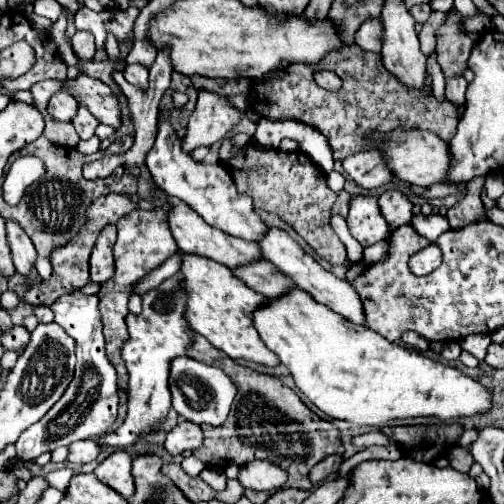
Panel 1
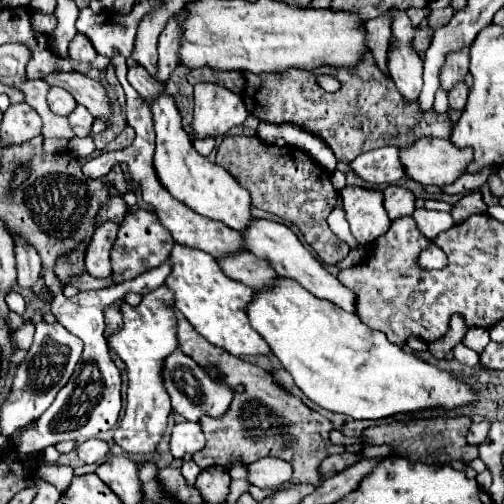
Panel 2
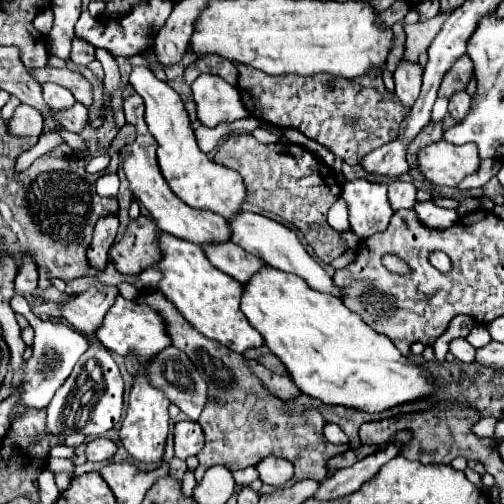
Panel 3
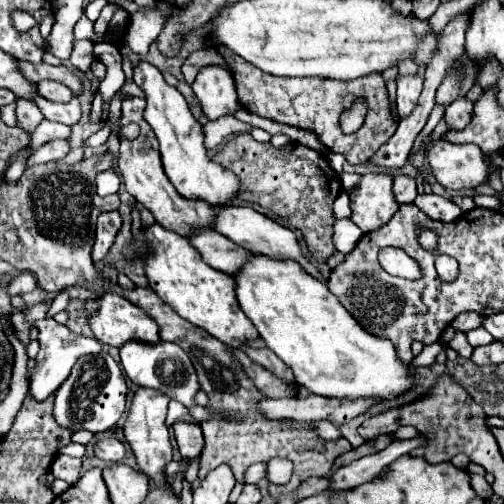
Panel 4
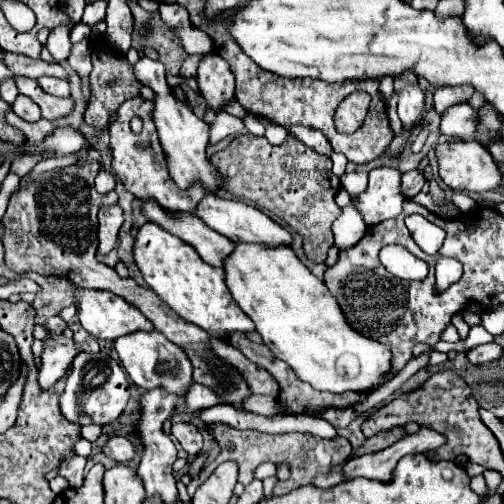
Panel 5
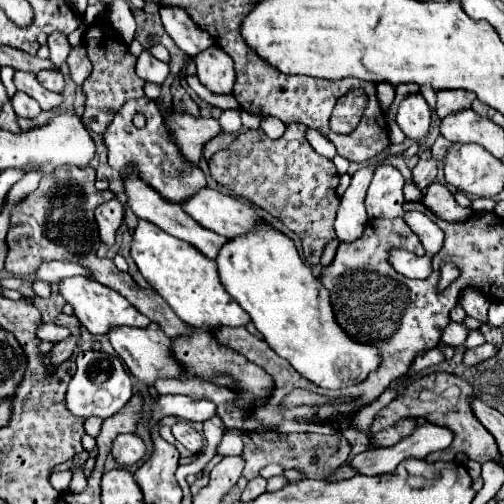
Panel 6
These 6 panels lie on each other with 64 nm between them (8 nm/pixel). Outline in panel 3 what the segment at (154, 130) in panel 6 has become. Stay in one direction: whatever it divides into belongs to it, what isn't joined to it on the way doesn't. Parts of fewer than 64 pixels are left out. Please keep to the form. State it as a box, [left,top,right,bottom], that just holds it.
[122,94,230,244]

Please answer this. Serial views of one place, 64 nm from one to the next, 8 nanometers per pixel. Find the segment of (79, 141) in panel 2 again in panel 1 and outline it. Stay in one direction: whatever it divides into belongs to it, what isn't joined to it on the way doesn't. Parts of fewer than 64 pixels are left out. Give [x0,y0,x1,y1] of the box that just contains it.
[76,136,100,154]

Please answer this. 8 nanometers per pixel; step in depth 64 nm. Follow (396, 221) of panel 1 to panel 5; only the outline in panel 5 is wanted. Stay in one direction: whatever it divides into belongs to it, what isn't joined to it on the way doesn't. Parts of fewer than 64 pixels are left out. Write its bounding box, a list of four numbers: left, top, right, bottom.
[402,170,426,198]

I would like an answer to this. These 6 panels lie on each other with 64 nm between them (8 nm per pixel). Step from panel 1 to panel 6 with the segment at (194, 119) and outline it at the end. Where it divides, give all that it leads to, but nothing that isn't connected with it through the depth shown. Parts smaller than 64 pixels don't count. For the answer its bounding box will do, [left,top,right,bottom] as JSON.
[194,46,234,94]

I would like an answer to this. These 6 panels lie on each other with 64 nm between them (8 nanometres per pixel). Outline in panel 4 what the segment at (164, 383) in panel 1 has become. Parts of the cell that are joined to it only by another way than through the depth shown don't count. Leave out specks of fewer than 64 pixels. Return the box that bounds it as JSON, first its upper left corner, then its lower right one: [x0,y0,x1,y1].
[86,292,172,490]

